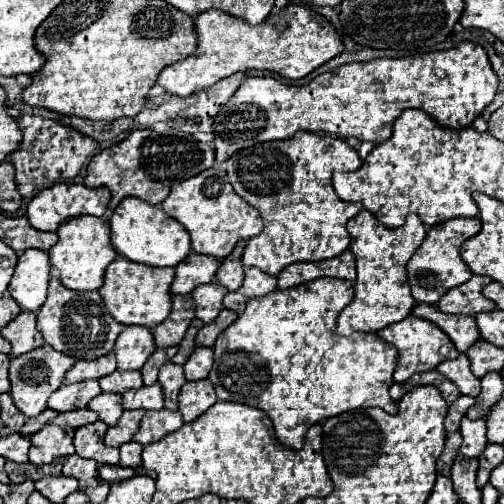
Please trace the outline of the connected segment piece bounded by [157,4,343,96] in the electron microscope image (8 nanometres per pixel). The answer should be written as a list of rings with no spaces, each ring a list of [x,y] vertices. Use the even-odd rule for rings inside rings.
[[[287,4],[279,14],[269,14],[269,18],[257,26],[249,26],[219,10],[207,10],[195,16],[195,32],[199,36],[197,54],[165,66],[157,78],[157,84],[169,94],[191,96],[235,72],[251,68],[271,70],[289,80],[299,80],[343,50],[333,26],[323,16],[299,4]]]

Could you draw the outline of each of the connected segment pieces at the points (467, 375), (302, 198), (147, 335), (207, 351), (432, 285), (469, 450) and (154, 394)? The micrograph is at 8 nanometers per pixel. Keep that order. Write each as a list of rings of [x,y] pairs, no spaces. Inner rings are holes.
[[[459,354],[453,360],[443,360],[435,370],[441,372],[447,380],[451,380],[461,390],[461,394],[477,396],[481,390],[479,378],[475,378],[469,370],[469,358],[465,354]]]
[[[299,130],[289,140],[265,142],[263,146],[243,148],[227,160],[227,178],[233,190],[259,210],[265,226],[263,232],[251,238],[243,250],[241,262],[245,268],[255,266],[271,276],[277,276],[293,262],[319,262],[339,256],[349,248],[345,224],[363,206],[343,202],[331,186],[331,172],[353,172],[361,166],[357,152],[343,138],[319,136]]]
[[[125,326],[115,342],[117,370],[141,370],[155,350],[153,334],[145,326]]]
[[[197,346],[197,348],[193,350],[193,354],[187,358],[187,362],[183,364],[183,368],[185,368],[185,378],[187,378],[187,380],[207,378],[211,366],[213,366],[213,348]]]
[[[451,218],[449,222],[441,222],[433,228],[429,228],[423,244],[411,256],[411,260],[407,262],[407,280],[409,280],[411,294],[413,294],[415,302],[437,304],[439,298],[447,290],[467,282],[473,276],[473,272],[461,260],[459,248],[467,238],[475,236],[479,230],[481,230],[481,220],[479,218]]]
[[[467,416],[461,420],[461,436],[463,436],[463,444],[459,448],[459,452],[467,458],[477,458],[485,444],[487,444],[487,438],[485,438],[485,418],[479,418],[479,420],[469,420]]]
[[[155,382],[155,386],[141,386],[139,390],[127,390],[123,394],[123,408],[125,410],[135,410],[135,408],[159,410],[159,408],[163,408],[163,392],[161,392],[159,382]]]

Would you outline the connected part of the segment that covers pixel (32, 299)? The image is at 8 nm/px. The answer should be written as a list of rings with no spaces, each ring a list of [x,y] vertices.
[[[29,248],[19,256],[7,290],[23,310],[39,310],[45,302],[49,270],[49,256],[43,250]]]

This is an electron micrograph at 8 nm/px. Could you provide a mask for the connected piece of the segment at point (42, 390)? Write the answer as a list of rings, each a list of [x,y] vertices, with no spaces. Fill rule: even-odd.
[[[41,346],[39,350],[13,358],[11,368],[9,368],[9,380],[11,380],[11,396],[15,400],[15,406],[27,418],[43,412],[47,408],[47,398],[63,384],[65,372],[73,366],[73,362],[75,360],[71,356],[65,356],[57,350],[53,350],[51,346]],[[35,354],[41,354],[41,356],[35,356]]]

